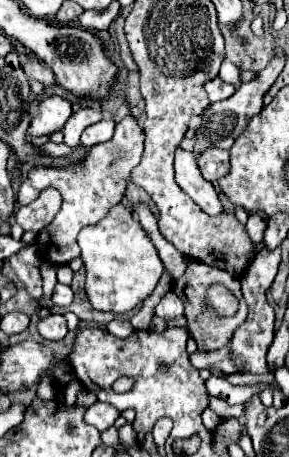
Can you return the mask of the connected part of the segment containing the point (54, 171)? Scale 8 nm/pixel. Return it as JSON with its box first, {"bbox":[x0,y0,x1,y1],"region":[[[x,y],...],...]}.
{"bbox":[18,115,144,265],"region":[[[128,115],[116,125],[116,133],[110,141],[98,143],[88,149],[84,159],[86,161],[84,173],[80,173],[80,177],[76,177],[76,173],[72,171],[68,171],[67,175],[65,168],[46,166],[34,167],[28,173],[28,177],[22,181],[18,189],[18,203],[34,201],[46,187],[54,187],[62,195],[62,207],[56,219],[36,235],[36,247],[44,261],[52,265],[68,265],[72,259],[80,257],[76,235],[80,233],[82,227],[98,223],[108,213],[108,207],[122,201],[130,179],[130,171],[140,163],[142,149],[144,149],[144,133],[136,123],[136,119]]]}

